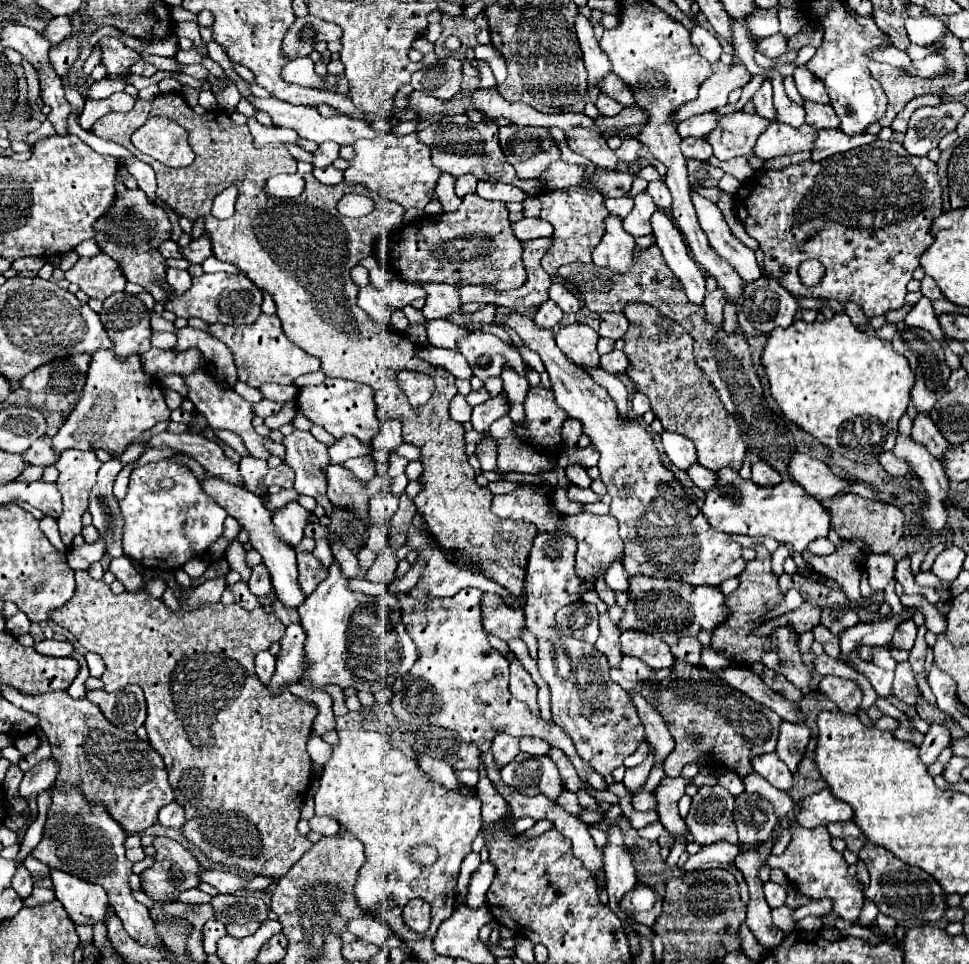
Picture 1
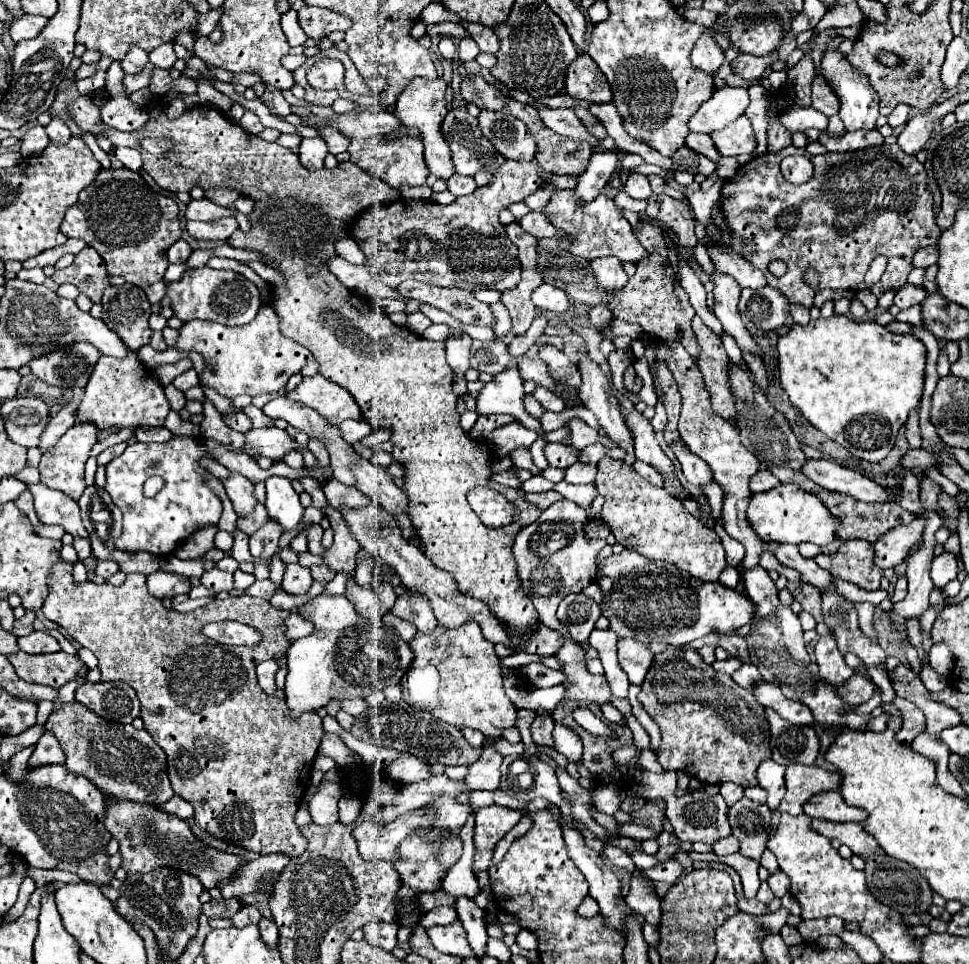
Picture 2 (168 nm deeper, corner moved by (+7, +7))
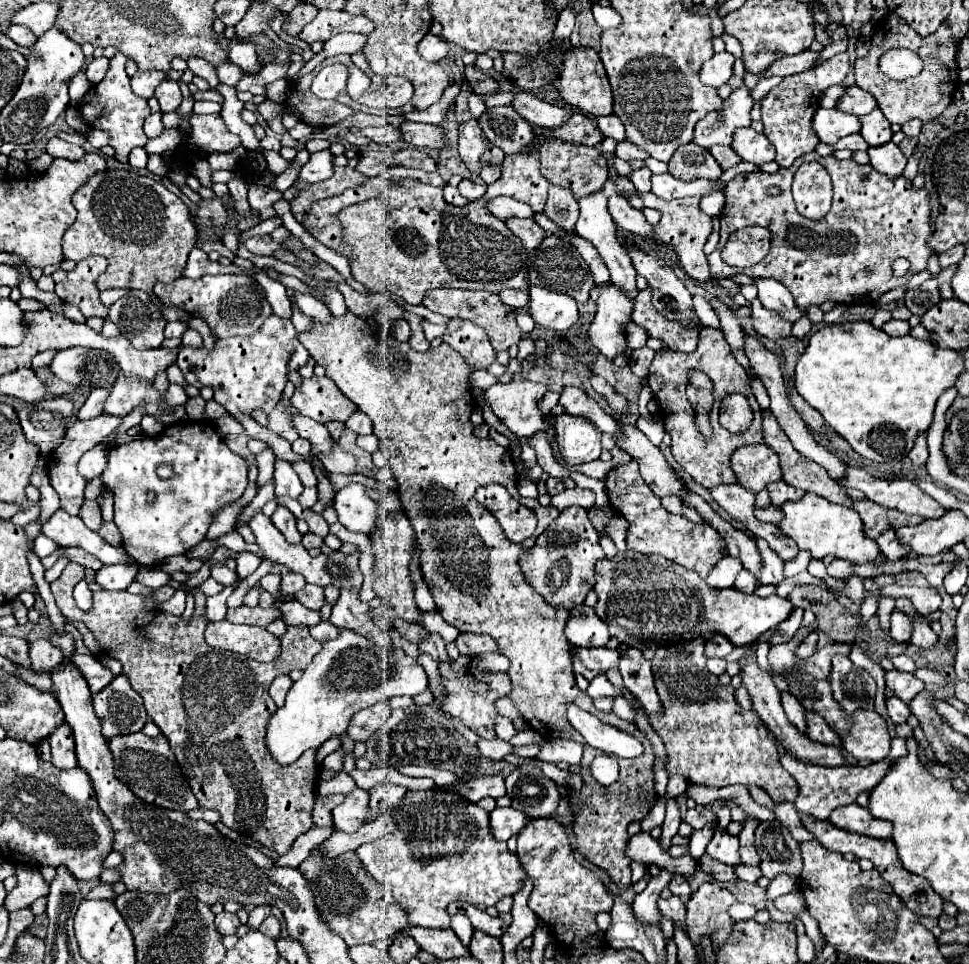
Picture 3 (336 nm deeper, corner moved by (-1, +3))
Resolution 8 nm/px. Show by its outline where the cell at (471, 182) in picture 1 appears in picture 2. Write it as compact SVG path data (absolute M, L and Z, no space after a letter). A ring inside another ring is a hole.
M454 173L450 179L448 179L448 191L456 197L462 197L462 195L470 195L474 193L476 189L476 181L474 177L462 177L458 173Z

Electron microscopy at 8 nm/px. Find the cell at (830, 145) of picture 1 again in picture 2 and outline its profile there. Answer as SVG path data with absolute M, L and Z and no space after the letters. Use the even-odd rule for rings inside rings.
M878 129L874 131L858 131L858 133L846 133L844 137L828 137L826 133L820 135L822 145L828 151L860 151L866 147L878 147L884 143L884 137L880 135Z

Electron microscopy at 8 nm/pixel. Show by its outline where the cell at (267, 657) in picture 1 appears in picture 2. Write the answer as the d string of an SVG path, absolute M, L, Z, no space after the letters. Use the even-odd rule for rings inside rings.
M274 659L270 661L262 661L258 667L256 667L256 673L258 673L258 685L262 687L262 691L266 695L276 695L278 687L276 687L276 681L274 681L274 675L278 671L278 663Z

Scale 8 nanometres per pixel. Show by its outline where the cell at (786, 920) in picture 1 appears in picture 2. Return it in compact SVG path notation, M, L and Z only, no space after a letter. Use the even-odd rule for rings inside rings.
M740 899L736 905L738 905L740 911L752 913L752 915L764 915L764 913L768 913L766 905L762 905L760 901L754 901L754 899Z

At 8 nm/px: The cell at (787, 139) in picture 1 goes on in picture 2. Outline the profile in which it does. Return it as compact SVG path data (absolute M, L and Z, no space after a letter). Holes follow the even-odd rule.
M794 105L790 111L782 113L782 125L786 125L786 129L790 129L792 133L806 131L812 127L818 131L826 131L828 117L820 111L816 111L812 105L808 105L808 107Z

